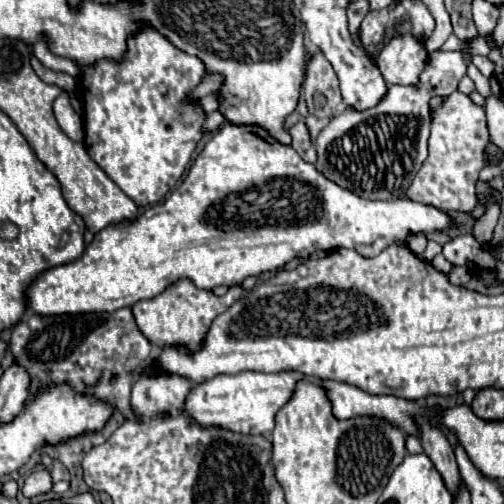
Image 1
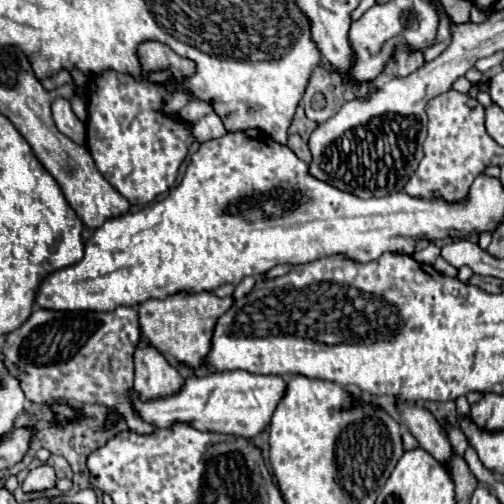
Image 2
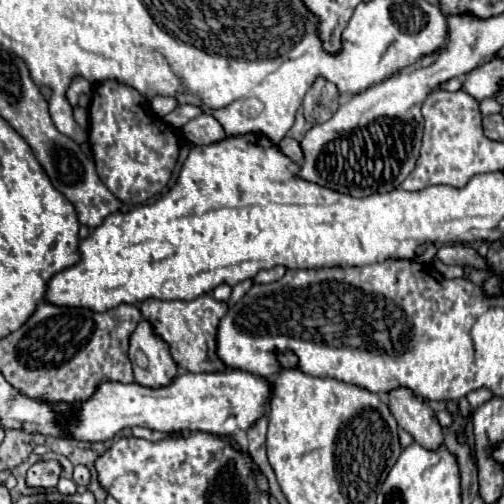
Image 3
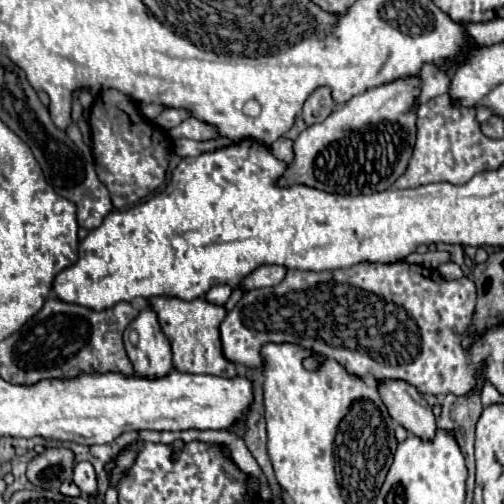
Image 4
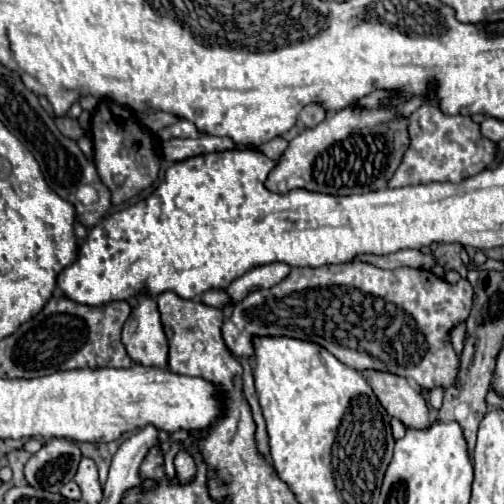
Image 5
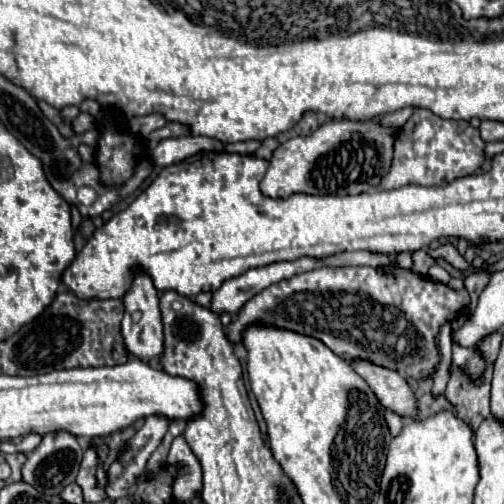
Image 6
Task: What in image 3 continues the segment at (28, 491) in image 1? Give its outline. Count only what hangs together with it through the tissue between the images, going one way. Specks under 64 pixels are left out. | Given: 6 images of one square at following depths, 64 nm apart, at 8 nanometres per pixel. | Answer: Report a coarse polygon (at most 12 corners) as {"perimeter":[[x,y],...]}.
{"perimeter":[[54,460],[30,466],[26,486],[56,488],[62,466]]}

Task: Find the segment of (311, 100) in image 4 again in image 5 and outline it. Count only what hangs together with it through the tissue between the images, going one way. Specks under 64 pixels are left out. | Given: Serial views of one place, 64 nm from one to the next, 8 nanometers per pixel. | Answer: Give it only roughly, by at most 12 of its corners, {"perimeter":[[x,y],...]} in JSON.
{"perimeter":[[308,104],[300,112],[300,124],[312,128],[326,118],[322,104]]}

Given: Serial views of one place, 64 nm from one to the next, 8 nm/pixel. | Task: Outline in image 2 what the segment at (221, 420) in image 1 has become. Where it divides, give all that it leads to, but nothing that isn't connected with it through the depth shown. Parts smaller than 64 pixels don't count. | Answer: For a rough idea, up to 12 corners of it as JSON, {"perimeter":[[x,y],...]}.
{"perimeter":[[188,376],[178,396],[132,404],[156,428],[254,438],[270,428],[284,376]]}

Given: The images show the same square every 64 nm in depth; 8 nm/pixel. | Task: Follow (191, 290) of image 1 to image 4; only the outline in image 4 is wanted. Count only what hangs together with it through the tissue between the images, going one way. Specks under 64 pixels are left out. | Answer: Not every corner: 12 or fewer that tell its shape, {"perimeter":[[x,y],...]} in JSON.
{"perimeter":[[156,296],[148,308],[172,344],[174,368],[232,378],[206,298]]}

